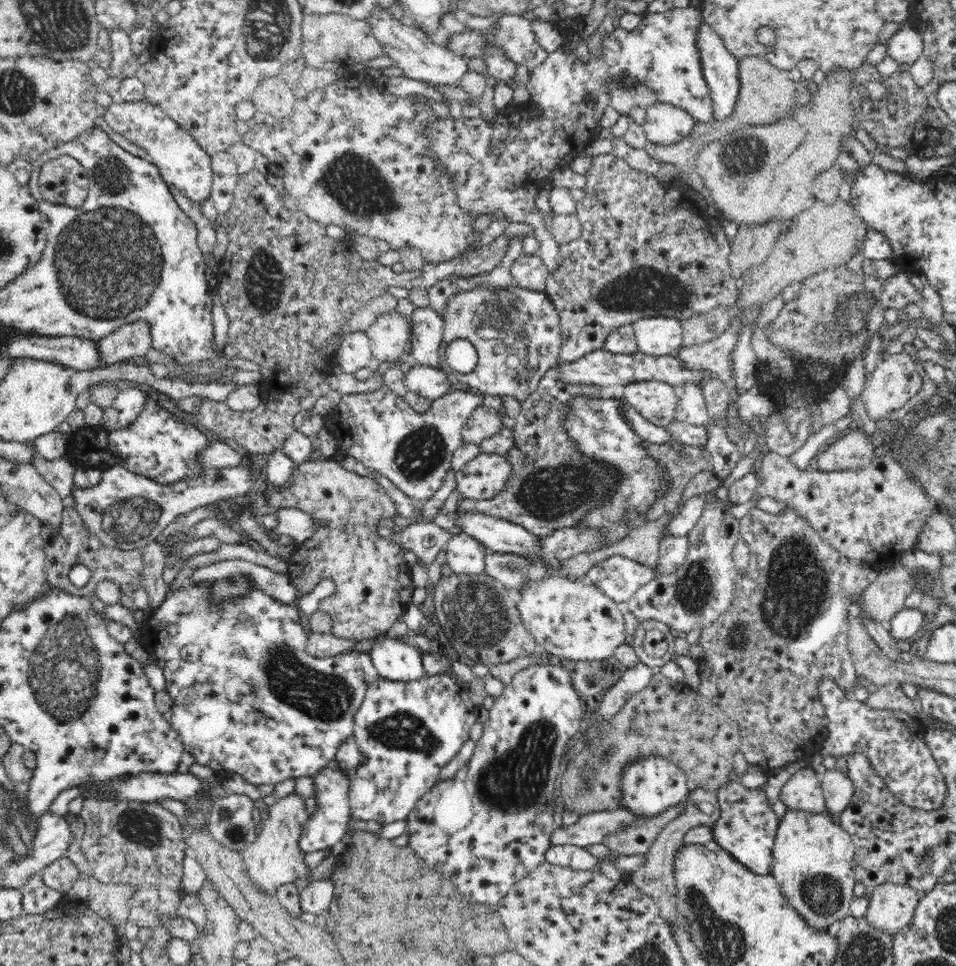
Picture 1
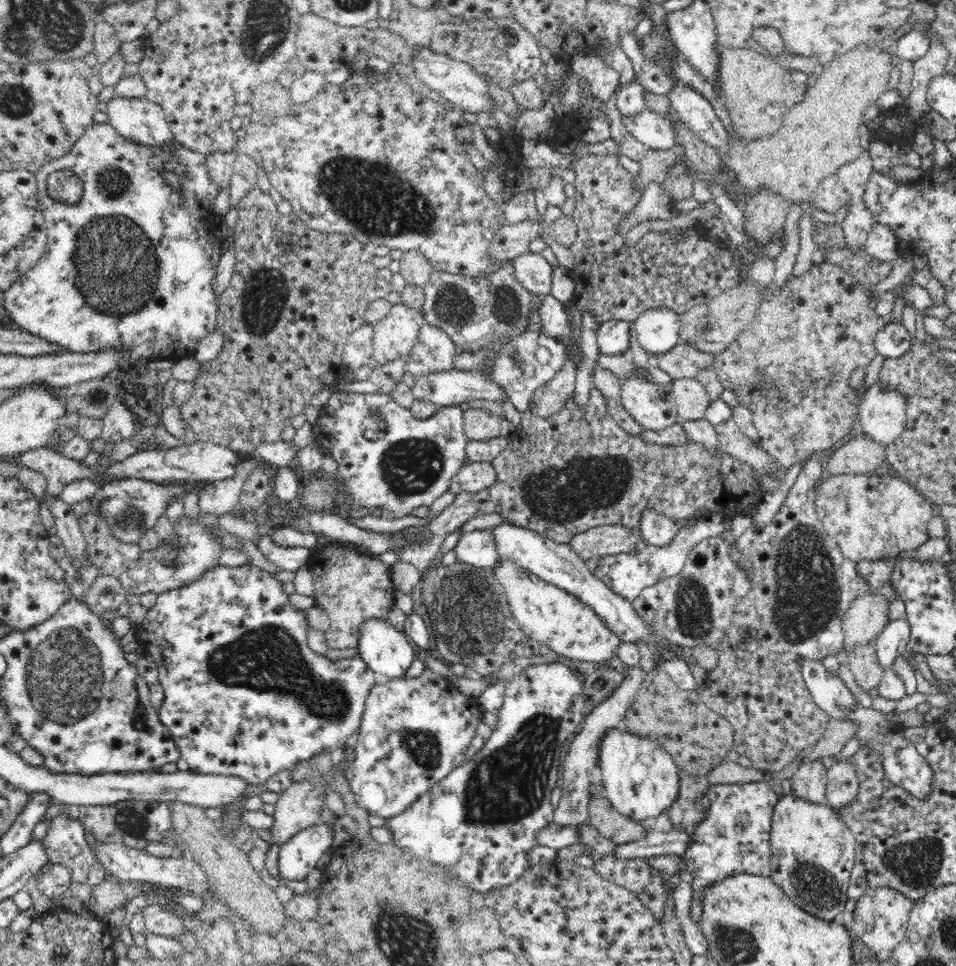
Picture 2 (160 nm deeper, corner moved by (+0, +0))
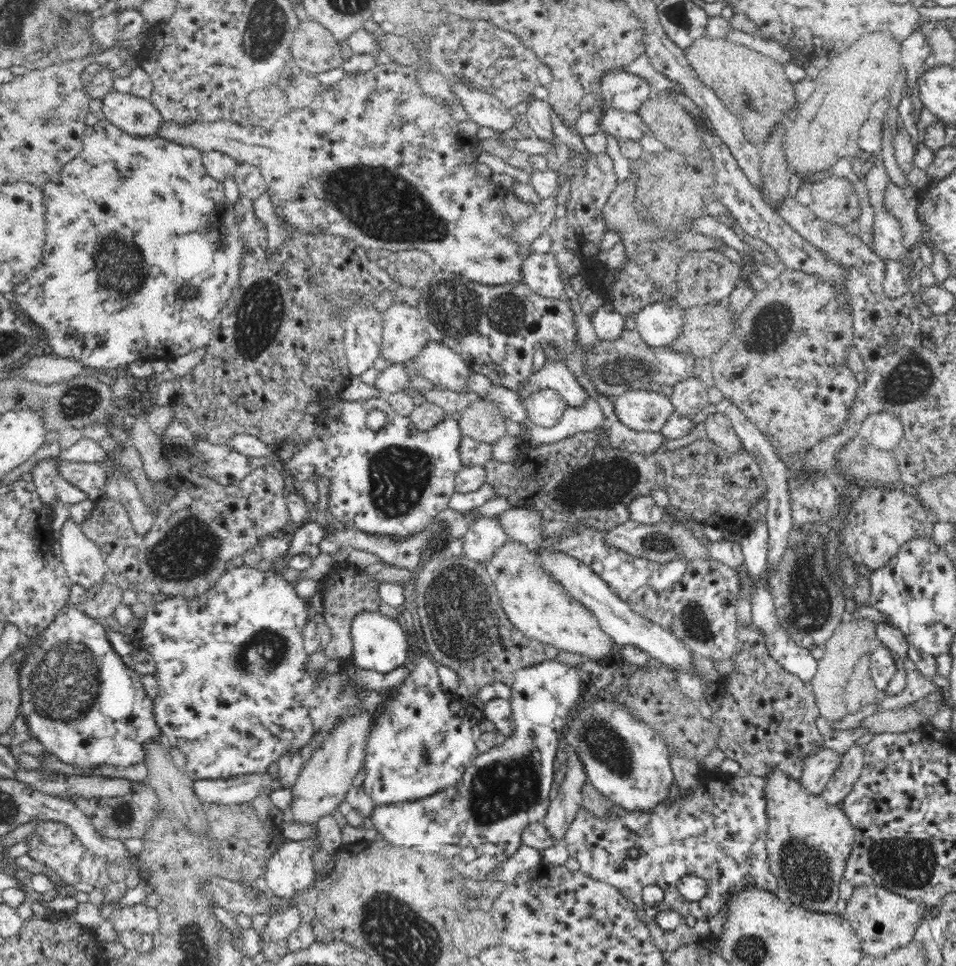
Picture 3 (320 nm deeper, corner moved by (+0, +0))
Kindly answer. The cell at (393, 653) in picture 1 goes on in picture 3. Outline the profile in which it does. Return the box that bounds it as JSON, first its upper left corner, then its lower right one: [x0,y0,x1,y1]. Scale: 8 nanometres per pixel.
[350,611,413,673]

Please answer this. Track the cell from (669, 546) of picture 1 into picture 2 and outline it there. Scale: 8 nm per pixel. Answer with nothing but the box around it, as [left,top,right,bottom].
[639,508,679,546]

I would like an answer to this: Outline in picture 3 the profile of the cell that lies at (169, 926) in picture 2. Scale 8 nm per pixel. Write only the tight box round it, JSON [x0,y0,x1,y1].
[112,904,159,936]

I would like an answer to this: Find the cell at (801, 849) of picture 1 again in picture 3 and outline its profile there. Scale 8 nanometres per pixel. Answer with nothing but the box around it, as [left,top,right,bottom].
[764,769,855,914]

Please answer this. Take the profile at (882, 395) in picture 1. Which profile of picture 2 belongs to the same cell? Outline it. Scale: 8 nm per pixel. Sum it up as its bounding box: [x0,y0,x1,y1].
[857,383,906,444]

